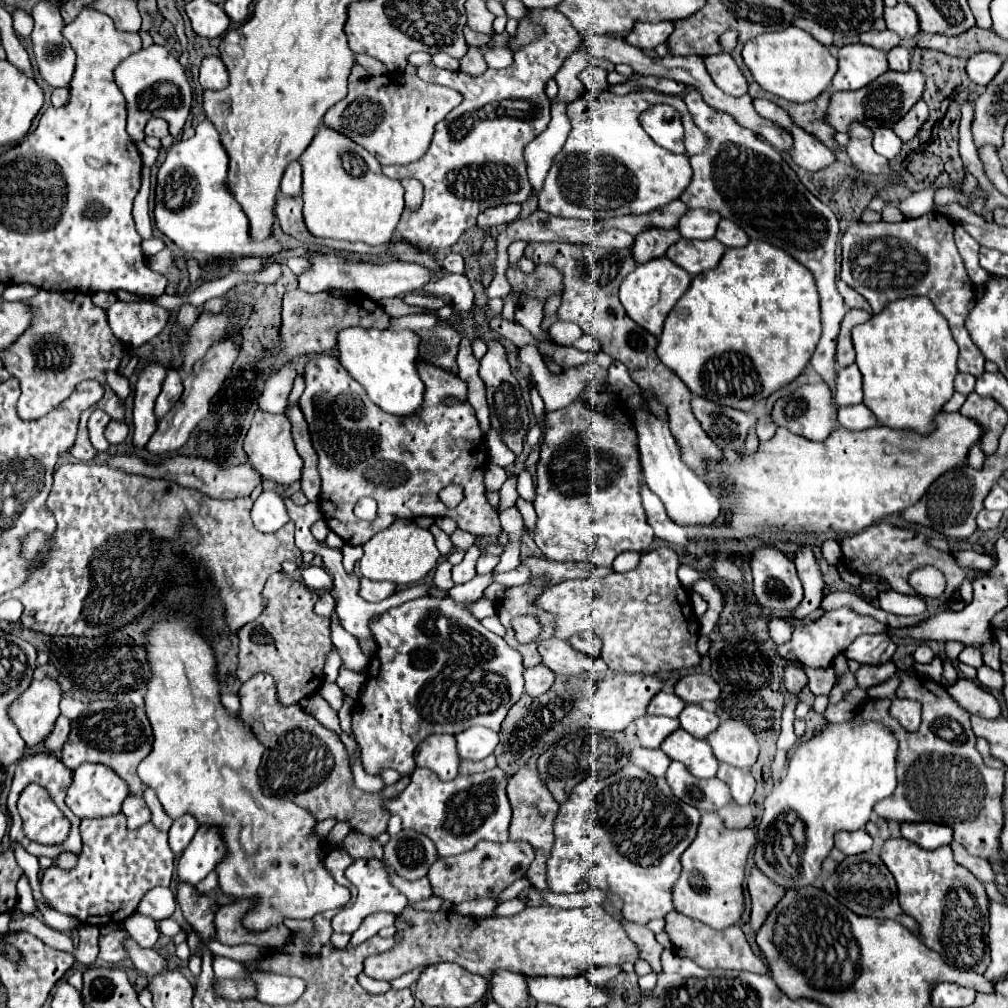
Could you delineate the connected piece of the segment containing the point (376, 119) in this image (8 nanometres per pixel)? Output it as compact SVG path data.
M385 73L381 77L369 77L367 81L349 83L347 97L341 99L337 105L333 105L325 113L325 125L341 131L355 143L363 145L369 153L373 153L377 157L377 161L381 165L409 165L427 151L427 147L431 145L433 133L435 133L435 125L439 121L443 121L443 117L447 117L449 111L453 111L461 101L463 101L463 97L455 89L425 83L417 75Z

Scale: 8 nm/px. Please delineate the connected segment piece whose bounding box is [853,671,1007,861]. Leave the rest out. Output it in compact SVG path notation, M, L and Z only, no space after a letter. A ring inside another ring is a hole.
M899 671L897 697L915 699L923 705L921 727L915 733L905 731L889 715L889 699L867 699L855 715L855 723L879 721L899 741L897 751L897 789L891 797L875 805L875 813L883 819L893 821L933 821L949 825L955 831L955 841L959 841L971 855L987 861L1007 861L1001 845L999 833L1003 829L1003 775L1005 769L987 767L981 753L975 747L975 733L971 731L969 713L961 709L945 691L943 685L923 677ZM943 737L957 737L955 741ZM925 769L933 769L927 771Z

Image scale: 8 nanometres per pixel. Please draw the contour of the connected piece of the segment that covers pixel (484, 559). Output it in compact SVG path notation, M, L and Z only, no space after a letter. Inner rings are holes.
M481 555L479 561L477 561L475 571L477 571L479 575L483 575L483 573L491 573L491 571L495 569L497 563L499 563L499 557L493 557L493 555Z

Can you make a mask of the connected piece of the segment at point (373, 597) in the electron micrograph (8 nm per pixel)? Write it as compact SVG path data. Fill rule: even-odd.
M365 577L359 579L361 583L361 589L359 589L359 595L365 599L365 601L381 601L381 599L387 599L389 595L395 593L395 585L393 583L373 583L373 581L367 581Z

